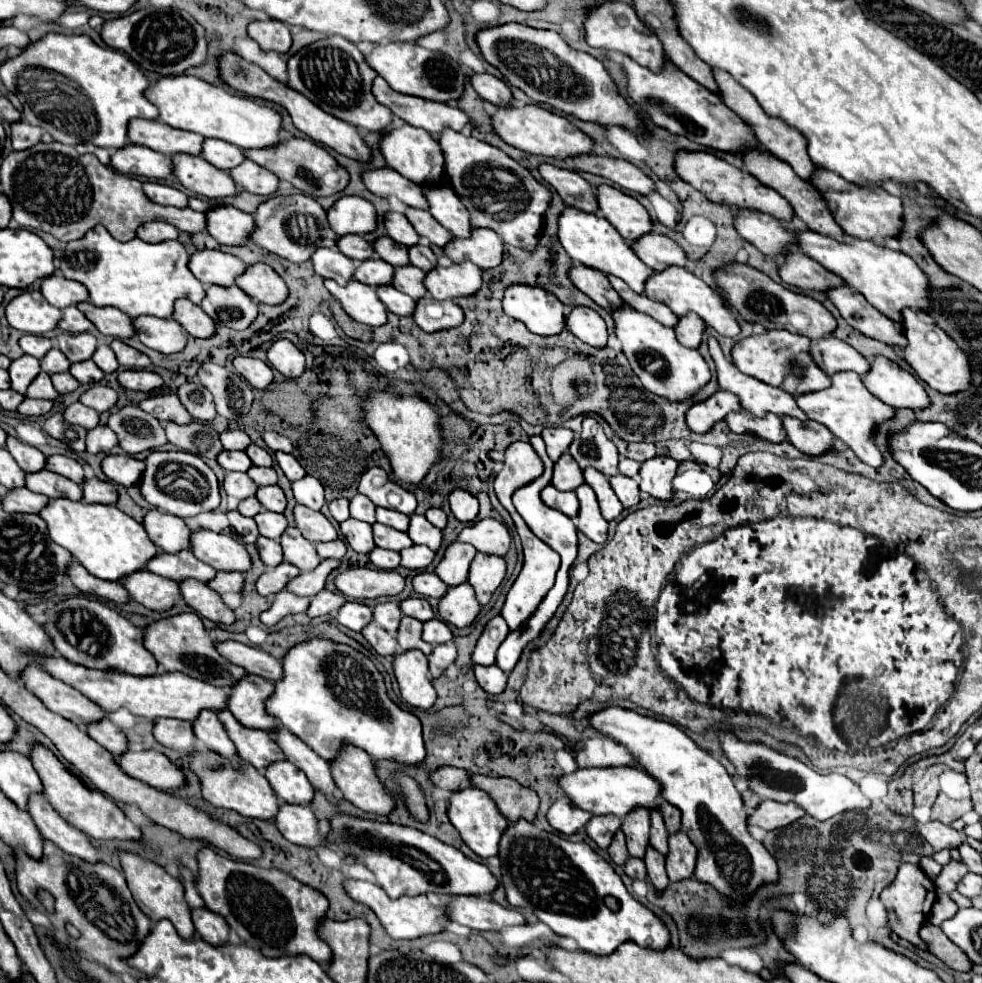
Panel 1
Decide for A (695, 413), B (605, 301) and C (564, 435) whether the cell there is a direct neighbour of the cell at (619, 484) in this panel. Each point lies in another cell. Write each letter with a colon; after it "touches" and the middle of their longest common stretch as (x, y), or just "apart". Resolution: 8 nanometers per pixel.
A: apart
B: apart
C: apart

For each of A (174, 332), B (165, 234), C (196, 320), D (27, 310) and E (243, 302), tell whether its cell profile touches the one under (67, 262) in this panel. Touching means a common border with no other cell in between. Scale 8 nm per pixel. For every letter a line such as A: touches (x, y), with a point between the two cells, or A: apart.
A: touches (153, 316)
B: touches (155, 242)
C: touches (184, 298)
D: apart
E: touches (204, 297)

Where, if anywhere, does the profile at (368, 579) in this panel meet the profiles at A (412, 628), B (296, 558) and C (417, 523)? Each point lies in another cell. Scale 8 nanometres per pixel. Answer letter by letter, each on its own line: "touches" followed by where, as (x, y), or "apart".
A: apart
B: apart
C: apart

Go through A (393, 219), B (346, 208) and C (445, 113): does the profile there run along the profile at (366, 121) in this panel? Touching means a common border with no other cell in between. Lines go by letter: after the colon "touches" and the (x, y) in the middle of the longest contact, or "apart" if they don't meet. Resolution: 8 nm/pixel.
A: apart
B: apart
C: touches (377, 100)

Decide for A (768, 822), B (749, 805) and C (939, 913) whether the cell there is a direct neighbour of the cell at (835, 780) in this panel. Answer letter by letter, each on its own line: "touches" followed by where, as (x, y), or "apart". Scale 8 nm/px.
A: touches (788, 802)
B: touches (756, 793)
C: apart

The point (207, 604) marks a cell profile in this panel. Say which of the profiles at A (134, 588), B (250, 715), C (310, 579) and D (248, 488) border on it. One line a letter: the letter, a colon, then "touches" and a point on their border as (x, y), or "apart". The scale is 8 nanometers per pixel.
A: touches (179, 589)
B: apart
C: apart
D: apart

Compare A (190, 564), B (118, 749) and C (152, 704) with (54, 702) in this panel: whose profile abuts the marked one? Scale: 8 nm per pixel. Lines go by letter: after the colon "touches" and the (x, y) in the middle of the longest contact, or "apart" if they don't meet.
A: apart
B: touches (96, 722)
C: touches (73, 687)

